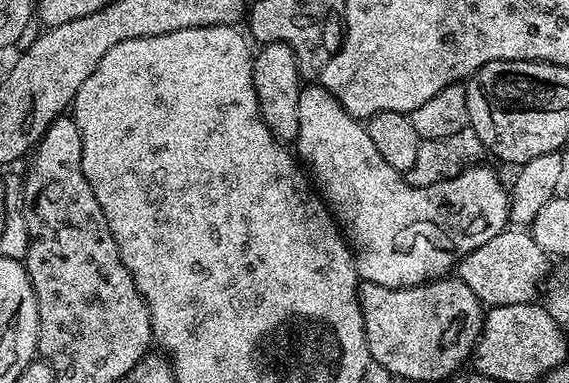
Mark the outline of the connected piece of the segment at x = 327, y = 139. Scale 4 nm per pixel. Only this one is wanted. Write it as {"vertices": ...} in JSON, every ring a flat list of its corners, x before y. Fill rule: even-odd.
{"vertices":[[312,83,303,88,299,112,294,142,297,156,334,216,343,238,350,244,358,276,363,282,398,288,443,278,468,252,507,230,511,192,492,168,471,165,451,179,426,187,412,186,377,152,365,126,343,110,321,85]]}

